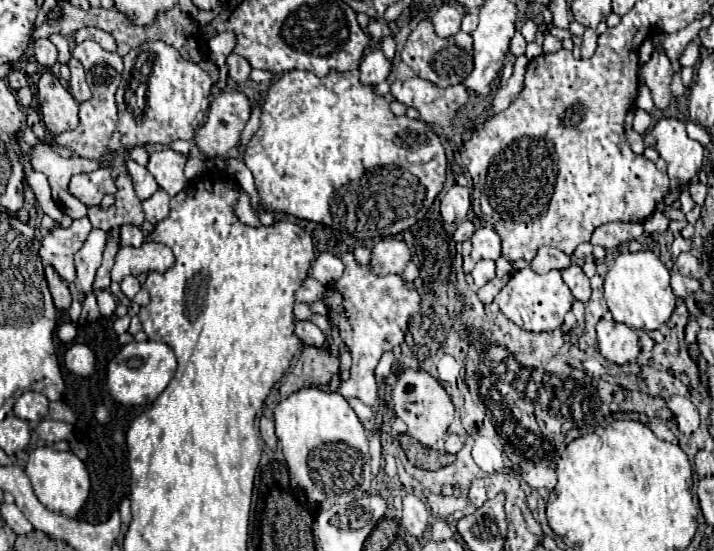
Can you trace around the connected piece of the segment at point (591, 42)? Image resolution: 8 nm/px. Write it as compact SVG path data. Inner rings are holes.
M591 28L586 29L586 33L582 37L581 57L584 59L591 58L598 46L598 35Z

